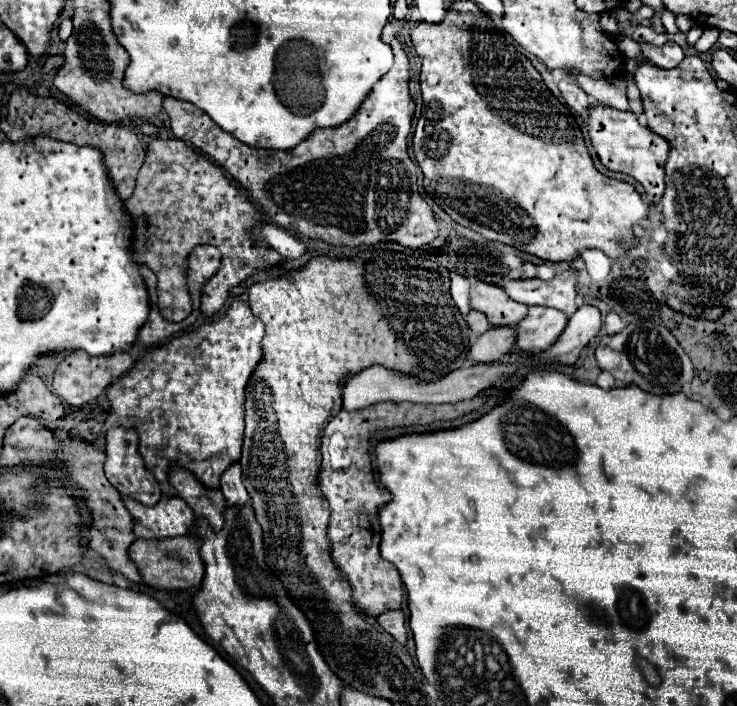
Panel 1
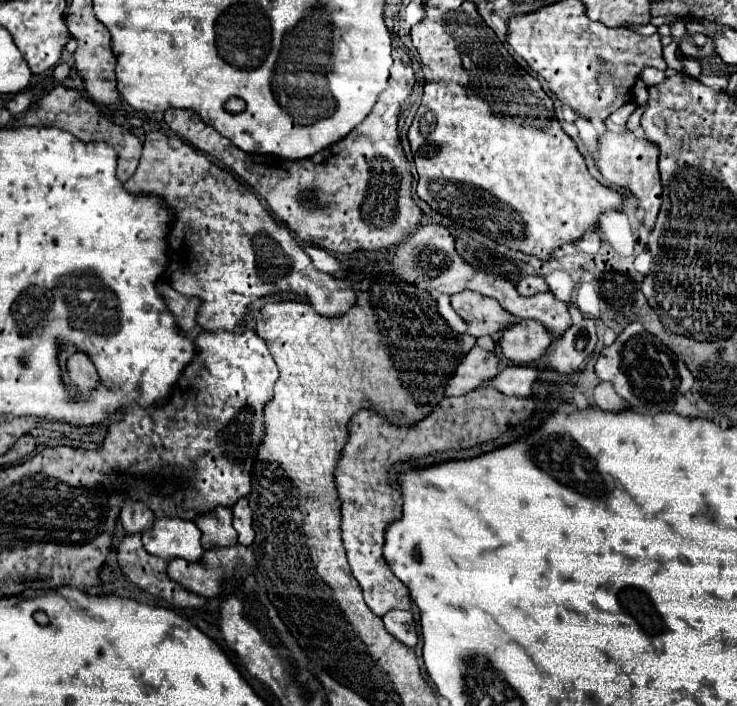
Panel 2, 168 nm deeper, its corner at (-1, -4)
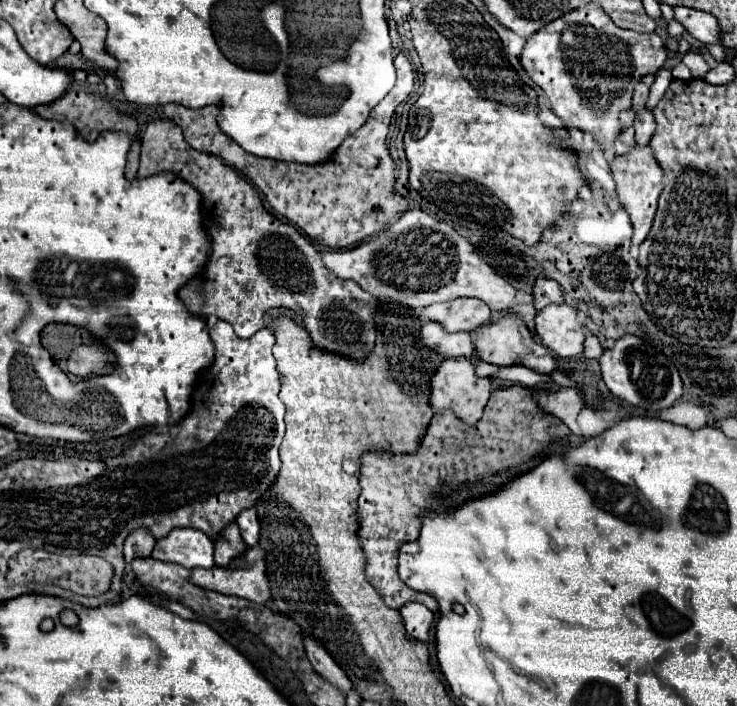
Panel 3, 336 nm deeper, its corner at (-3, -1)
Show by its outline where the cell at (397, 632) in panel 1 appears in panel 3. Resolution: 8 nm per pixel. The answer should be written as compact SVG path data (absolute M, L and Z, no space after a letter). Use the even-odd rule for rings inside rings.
M420 603L404 605L404 607L400 609L400 615L402 615L402 621L404 621L406 631L408 631L414 639L418 639L418 641L428 641L434 615L432 615L424 605L420 605Z

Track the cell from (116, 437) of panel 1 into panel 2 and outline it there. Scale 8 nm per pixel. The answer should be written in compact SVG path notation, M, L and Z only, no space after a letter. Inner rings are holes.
M128 502L122 508L120 518L122 518L122 526L124 526L126 534L142 534L154 522L152 510L146 510L146 506L140 502Z

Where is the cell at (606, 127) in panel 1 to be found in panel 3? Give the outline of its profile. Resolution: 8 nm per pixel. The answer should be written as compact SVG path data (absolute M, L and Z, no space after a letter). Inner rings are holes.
M634 145L626 155L616 155L610 161L610 169L616 181L616 191L618 191L618 201L626 207L630 221L634 225L634 237L632 243L640 245L650 227L652 227L652 219L656 213L656 205L658 205L658 197L664 189L664 173L662 167L658 165L658 161L654 159L654 153L648 145Z

